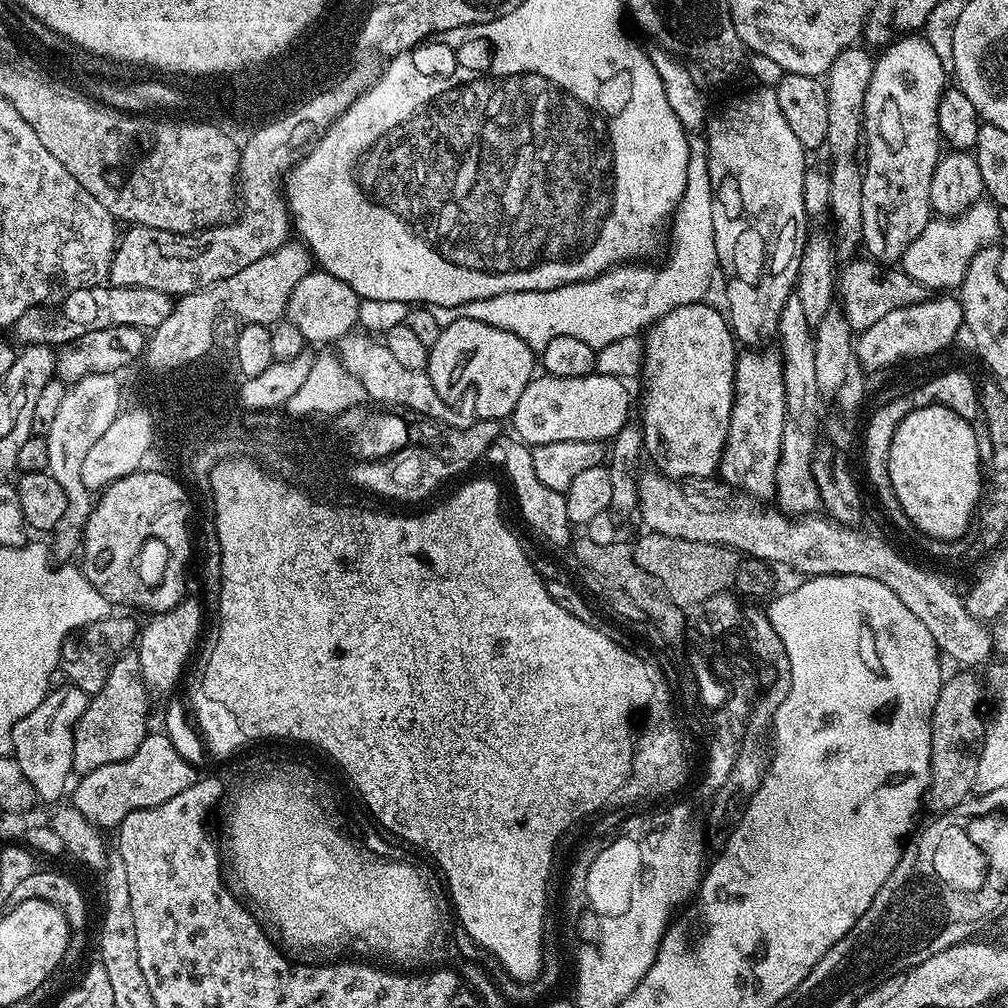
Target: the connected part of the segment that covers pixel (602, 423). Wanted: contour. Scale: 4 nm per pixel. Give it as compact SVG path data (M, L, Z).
M547 374L537 375L528 383L526 390L522 390L522 398L518 398L518 406L514 406L510 417L510 424L516 427L515 435L523 440L525 444L531 446L534 444L545 444L546 442L578 442L579 440L599 440L601 442L611 441L612 437L618 434L618 430L622 430L622 426L629 423L628 416L628 387L625 381L614 378L613 376L579 376L578 378L562 378L561 376L550 376Z

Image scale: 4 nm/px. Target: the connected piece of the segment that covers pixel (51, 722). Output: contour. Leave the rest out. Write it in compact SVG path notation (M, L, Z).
M63 684L61 688L51 689L42 703L12 727L12 751L22 766L22 774L26 774L41 801L58 799L68 784L68 776L73 775L74 730L89 699L78 686Z

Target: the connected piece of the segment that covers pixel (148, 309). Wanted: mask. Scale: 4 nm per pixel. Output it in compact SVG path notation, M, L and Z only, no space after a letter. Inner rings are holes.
M107 283L93 288L76 286L71 295L66 313L60 317L63 325L55 335L64 342L76 342L90 334L90 330L106 330L114 326L134 326L145 330L155 330L170 318L173 297L149 288L113 288Z

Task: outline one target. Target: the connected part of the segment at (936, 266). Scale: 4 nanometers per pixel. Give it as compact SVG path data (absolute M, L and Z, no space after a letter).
M981 198L955 219L929 219L922 234L918 234L918 238L914 238L914 242L910 242L904 251L902 270L910 278L922 282L929 290L959 289L966 278L966 266L970 266L970 258L974 258L974 254L978 254L978 250L987 244L997 243L1000 235L1000 208Z

